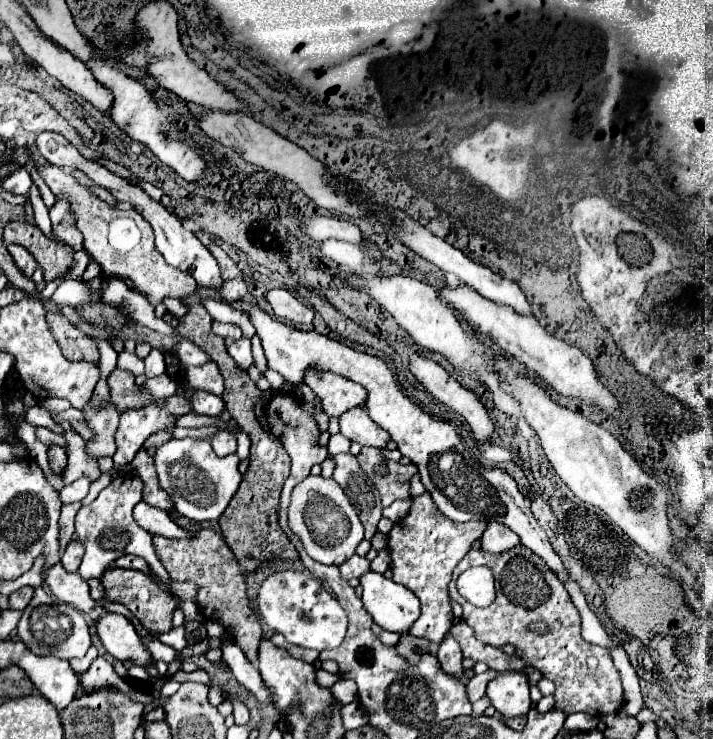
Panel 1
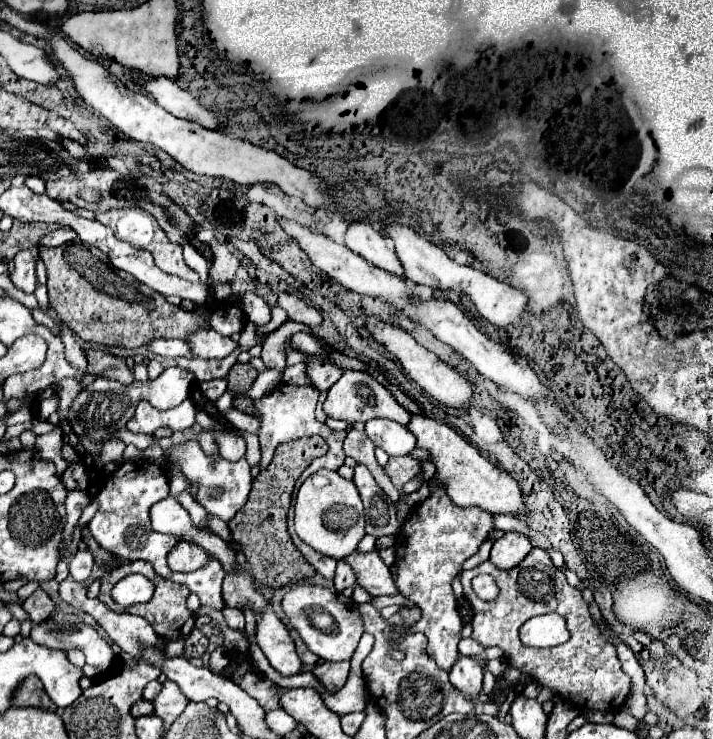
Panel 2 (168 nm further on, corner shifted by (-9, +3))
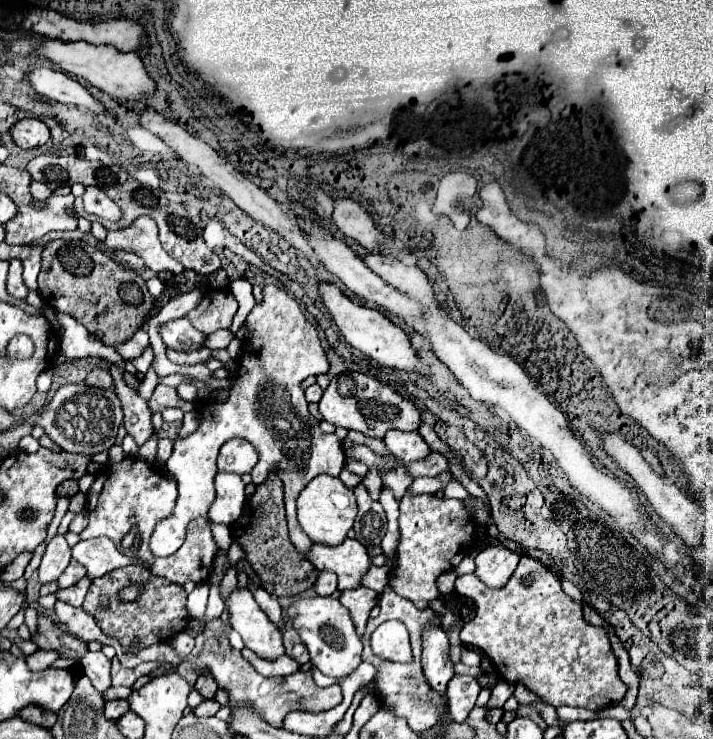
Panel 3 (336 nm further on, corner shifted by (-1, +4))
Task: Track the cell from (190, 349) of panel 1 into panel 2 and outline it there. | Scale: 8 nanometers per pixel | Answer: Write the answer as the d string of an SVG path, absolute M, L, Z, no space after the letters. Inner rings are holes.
M153 339L149 345L147 345L149 353L153 355L159 355L159 357L191 357L191 349L185 341L181 339Z

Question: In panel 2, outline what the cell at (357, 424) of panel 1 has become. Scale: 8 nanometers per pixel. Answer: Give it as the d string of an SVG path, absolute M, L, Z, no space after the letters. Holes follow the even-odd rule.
M371 419L365 423L367 437L389 455L409 455L417 447L413 433L389 419Z

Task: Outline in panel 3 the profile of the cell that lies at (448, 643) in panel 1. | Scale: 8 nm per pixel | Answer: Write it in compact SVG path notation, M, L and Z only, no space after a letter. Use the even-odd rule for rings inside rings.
M455 674L449 684L447 684L447 700L449 700L449 714L455 722L463 722L471 708L475 706L477 694L481 686L477 678L465 676L465 674Z

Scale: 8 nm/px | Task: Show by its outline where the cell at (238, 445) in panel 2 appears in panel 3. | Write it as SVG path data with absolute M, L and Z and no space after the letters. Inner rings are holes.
M233 438L223 444L219 458L217 458L217 468L223 472L235 472L235 474L245 474L251 472L251 468L257 464L257 452L255 448L241 438Z

